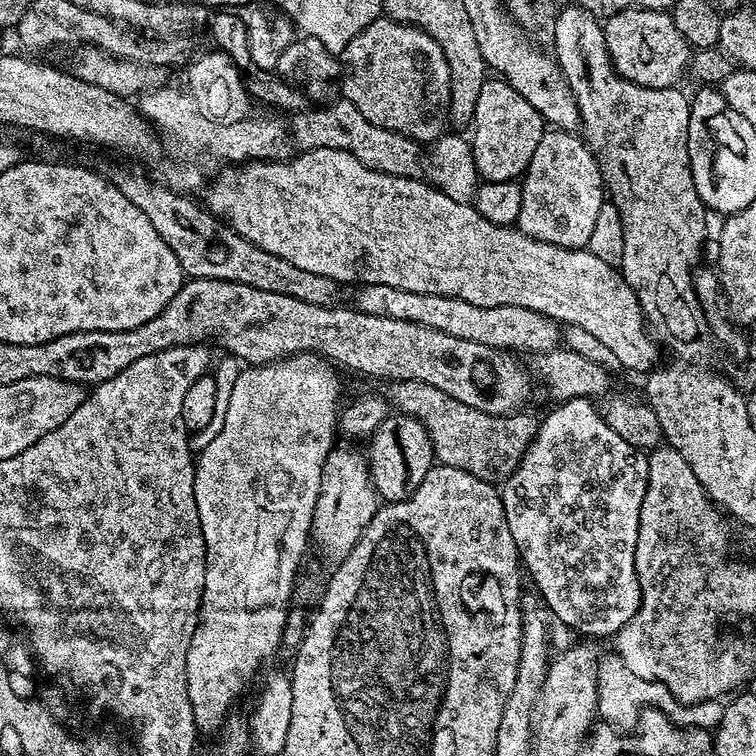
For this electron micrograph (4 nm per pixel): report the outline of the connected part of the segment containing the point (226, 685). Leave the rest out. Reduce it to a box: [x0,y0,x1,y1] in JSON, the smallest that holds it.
[186,354,340,734]

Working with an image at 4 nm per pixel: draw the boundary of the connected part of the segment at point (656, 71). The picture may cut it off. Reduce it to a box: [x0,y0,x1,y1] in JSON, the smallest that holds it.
[603,8,690,88]

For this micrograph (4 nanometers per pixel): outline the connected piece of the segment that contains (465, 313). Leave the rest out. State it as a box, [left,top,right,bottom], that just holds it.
[354,284,562,354]

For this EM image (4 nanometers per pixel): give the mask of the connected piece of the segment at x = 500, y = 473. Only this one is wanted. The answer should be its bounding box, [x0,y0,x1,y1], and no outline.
[386,380,538,485]

